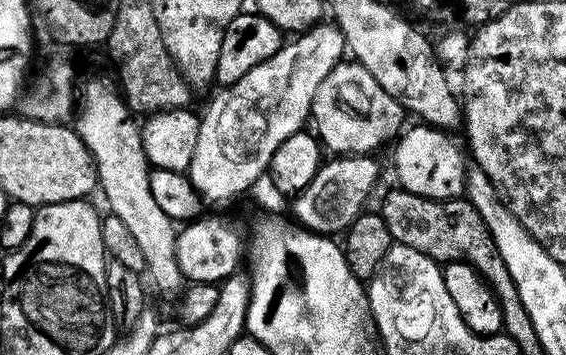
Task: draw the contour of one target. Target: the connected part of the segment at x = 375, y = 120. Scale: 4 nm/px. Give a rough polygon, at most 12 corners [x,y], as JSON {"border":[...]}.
{"border":[[361,64],[319,82],[311,124],[330,153],[373,152],[399,105]]}

